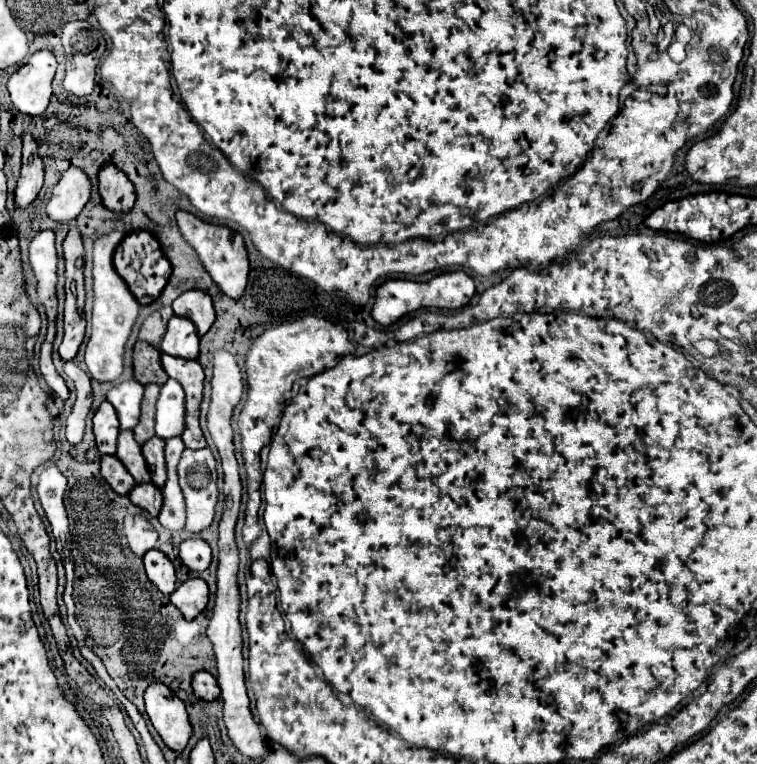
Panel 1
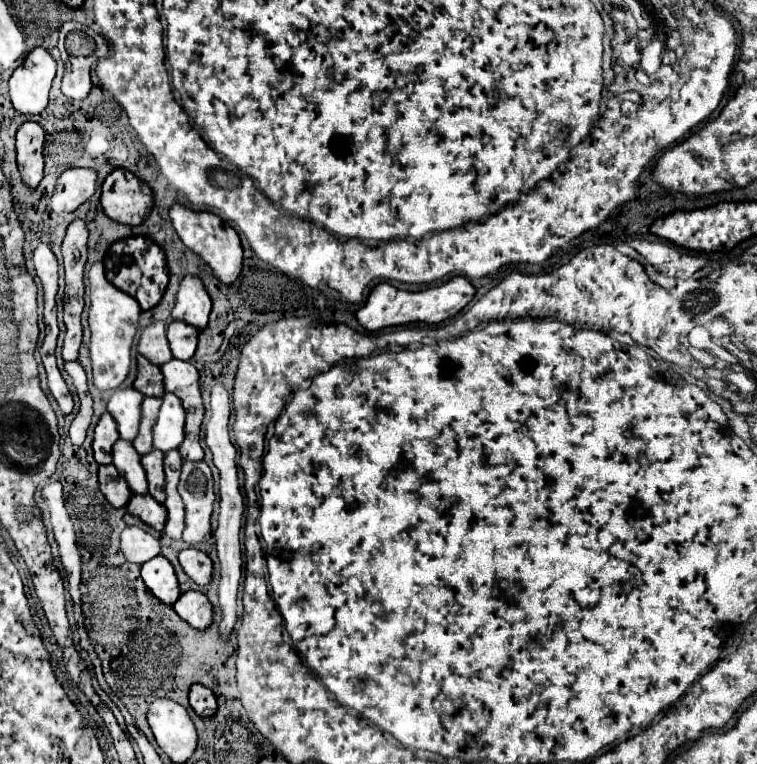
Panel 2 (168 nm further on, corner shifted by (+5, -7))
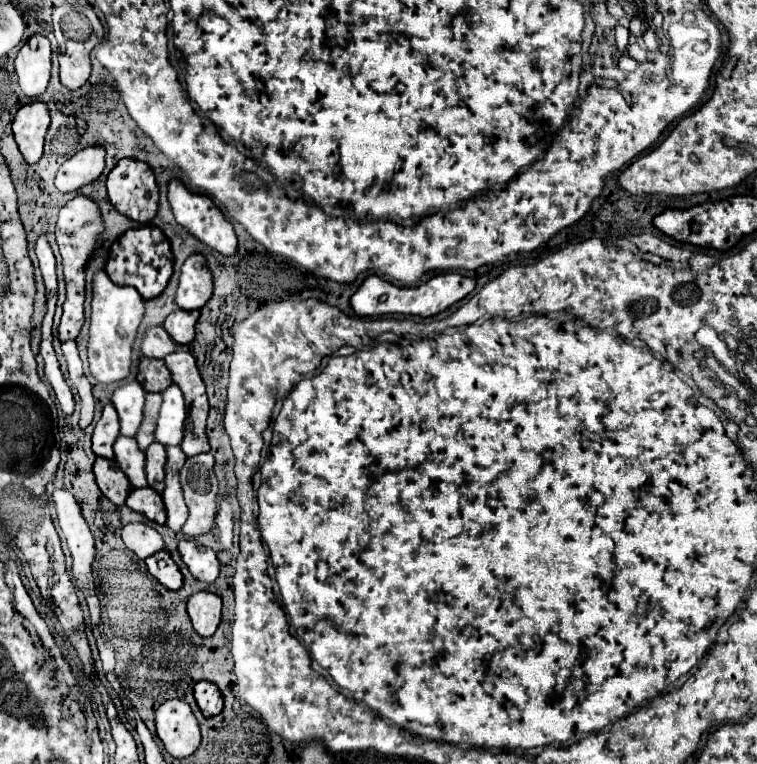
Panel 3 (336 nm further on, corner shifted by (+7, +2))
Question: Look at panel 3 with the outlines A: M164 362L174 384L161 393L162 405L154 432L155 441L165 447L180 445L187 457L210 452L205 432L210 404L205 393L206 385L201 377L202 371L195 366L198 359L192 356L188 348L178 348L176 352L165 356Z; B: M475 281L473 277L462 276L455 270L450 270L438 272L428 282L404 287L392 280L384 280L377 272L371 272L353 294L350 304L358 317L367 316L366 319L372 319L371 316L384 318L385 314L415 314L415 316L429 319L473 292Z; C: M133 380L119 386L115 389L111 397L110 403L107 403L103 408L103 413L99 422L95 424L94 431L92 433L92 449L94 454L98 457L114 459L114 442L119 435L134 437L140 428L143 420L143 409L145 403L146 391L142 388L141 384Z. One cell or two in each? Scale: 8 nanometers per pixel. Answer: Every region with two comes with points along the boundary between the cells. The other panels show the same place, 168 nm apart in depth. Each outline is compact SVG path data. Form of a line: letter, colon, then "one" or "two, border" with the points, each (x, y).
A: two, border (174, 382), (183, 396), (186, 407), (185, 425), (180, 445)
B: one
C: two, border (110, 403), (119, 420), (120, 434)

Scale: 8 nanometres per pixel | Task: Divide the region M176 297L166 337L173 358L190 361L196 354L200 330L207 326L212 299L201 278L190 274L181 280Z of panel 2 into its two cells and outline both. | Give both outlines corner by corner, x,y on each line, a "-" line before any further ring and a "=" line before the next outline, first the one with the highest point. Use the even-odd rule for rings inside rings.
185,275
180,282
176,297
172,320
183,321
199,330
205,328
212,311
212,299
207,294
201,278
=
170,320
166,331
173,358
190,361
196,354
200,330
183,321

